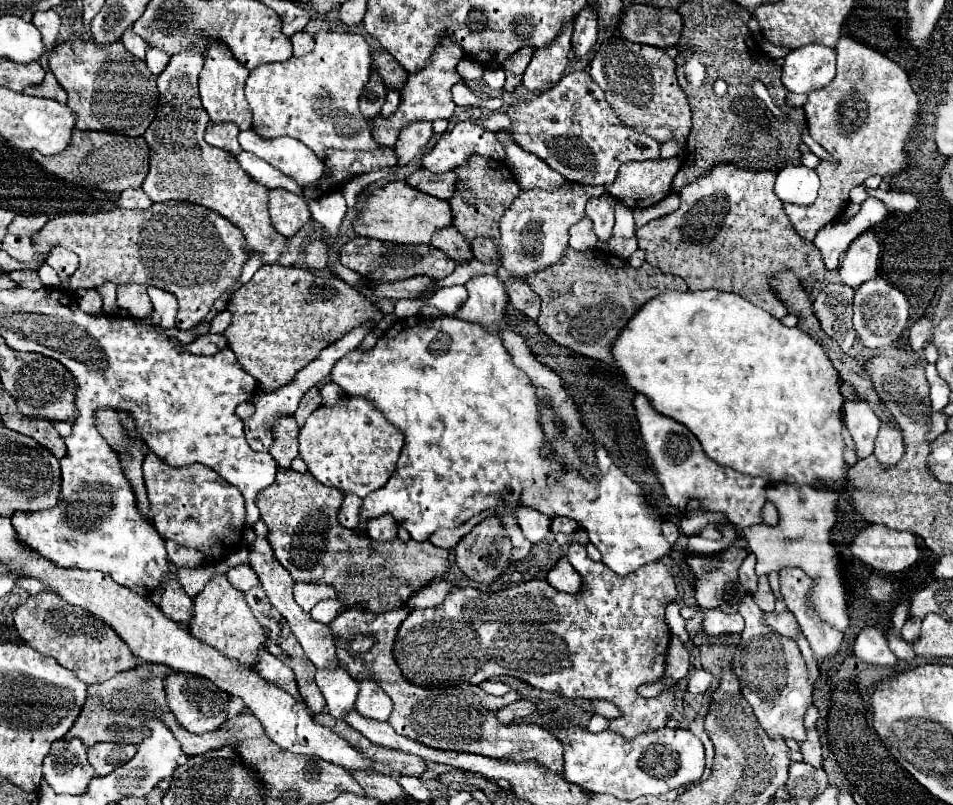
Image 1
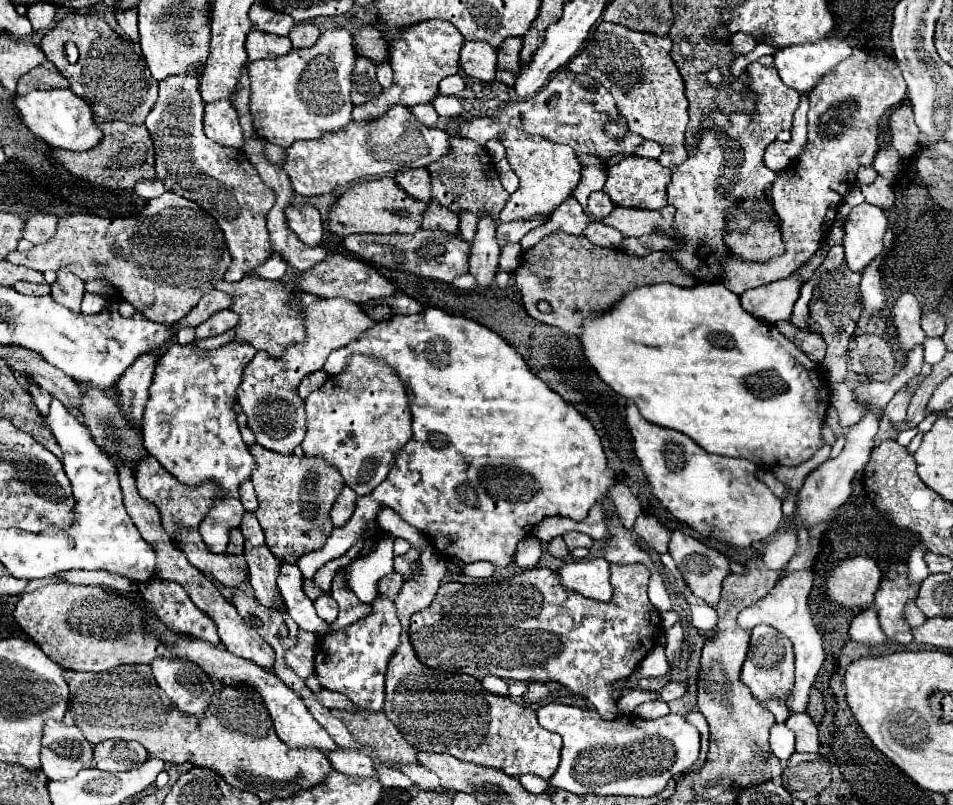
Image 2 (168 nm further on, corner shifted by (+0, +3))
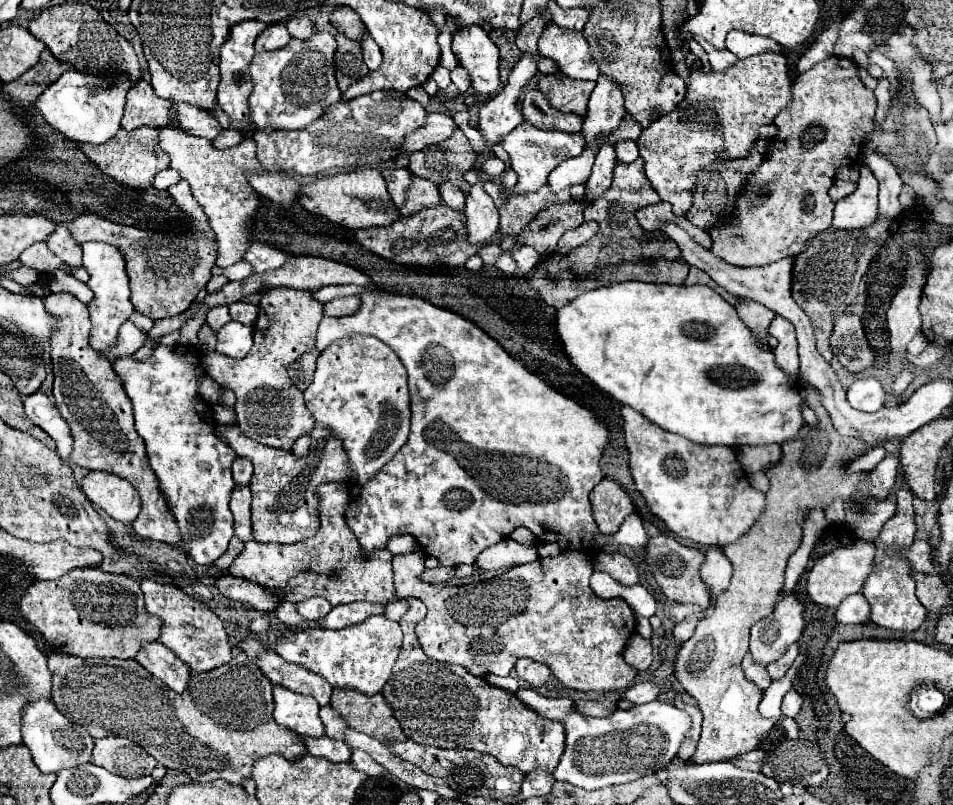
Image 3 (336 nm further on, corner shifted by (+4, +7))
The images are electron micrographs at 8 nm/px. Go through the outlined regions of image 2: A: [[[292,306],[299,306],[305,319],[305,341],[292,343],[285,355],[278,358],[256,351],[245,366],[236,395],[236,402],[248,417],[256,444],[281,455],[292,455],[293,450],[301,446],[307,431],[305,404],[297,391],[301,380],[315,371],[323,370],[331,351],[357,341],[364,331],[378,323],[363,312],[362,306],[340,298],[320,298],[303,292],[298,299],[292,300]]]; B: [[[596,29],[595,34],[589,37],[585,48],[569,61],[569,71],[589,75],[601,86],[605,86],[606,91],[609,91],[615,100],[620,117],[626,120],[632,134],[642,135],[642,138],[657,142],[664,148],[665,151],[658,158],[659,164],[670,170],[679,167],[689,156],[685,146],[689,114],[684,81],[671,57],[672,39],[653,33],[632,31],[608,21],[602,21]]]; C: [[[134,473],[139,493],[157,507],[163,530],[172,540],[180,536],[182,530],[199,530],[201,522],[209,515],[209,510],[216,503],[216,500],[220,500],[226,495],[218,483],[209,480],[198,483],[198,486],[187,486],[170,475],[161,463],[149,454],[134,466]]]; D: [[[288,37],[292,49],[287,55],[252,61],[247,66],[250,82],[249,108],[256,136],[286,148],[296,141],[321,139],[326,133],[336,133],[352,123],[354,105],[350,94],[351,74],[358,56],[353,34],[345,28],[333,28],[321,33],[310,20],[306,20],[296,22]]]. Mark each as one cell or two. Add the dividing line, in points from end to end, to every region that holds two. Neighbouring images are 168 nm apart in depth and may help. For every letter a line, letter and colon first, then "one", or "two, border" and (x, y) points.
A: one
B: one
C: one
D: two, border (321, 33), (311, 46), (292, 48)

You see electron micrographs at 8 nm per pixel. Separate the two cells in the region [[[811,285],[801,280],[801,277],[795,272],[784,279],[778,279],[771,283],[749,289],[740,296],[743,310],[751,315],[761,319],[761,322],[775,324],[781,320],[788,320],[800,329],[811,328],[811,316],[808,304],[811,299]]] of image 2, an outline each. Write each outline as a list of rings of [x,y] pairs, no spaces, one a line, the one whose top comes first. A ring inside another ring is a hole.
[[[795,272],[784,279],[749,289],[740,296],[743,310],[761,319],[761,322],[775,324],[789,320],[804,281]]]
[[[804,282],[803,287],[801,288],[799,300],[794,305],[793,312],[790,315],[790,319],[793,325],[800,327],[800,329],[811,328],[811,316],[808,309],[808,304],[811,299],[811,285]]]

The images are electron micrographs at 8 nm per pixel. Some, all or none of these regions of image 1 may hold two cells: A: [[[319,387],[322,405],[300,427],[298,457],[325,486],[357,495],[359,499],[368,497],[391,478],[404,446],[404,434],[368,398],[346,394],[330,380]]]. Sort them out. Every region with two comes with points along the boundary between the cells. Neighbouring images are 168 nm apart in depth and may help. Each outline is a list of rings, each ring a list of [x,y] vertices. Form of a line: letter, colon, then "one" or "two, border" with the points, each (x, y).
A: two, border (343, 392), (341, 397), (332, 405), (322, 405)

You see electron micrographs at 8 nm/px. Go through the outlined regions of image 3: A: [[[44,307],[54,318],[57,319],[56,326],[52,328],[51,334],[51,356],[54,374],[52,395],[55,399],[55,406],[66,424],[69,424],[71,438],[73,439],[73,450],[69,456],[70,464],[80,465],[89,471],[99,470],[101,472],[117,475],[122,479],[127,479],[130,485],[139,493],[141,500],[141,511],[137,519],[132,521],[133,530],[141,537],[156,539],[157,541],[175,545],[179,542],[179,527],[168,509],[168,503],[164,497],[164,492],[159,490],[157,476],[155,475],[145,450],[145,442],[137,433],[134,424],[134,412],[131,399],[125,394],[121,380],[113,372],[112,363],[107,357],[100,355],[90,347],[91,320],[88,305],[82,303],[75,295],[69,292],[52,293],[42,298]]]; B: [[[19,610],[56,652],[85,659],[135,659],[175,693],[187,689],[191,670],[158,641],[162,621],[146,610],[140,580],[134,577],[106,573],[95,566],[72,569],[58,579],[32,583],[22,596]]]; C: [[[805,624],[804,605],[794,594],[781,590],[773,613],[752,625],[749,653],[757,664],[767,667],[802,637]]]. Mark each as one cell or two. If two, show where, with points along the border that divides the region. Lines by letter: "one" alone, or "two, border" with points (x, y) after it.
A: one
B: two, border (157, 640), (145, 642), (134, 658)
C: one

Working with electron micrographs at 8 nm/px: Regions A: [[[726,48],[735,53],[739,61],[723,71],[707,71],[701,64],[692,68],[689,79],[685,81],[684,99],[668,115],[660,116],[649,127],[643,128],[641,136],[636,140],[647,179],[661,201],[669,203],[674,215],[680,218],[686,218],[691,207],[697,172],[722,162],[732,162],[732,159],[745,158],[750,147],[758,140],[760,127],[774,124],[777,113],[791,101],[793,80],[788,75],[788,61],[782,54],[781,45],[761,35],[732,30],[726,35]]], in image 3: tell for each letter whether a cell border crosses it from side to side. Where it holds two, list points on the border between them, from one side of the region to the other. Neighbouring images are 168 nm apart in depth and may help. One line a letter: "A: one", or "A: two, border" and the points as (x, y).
A: two, border (781, 52), (765, 50), (739, 59)

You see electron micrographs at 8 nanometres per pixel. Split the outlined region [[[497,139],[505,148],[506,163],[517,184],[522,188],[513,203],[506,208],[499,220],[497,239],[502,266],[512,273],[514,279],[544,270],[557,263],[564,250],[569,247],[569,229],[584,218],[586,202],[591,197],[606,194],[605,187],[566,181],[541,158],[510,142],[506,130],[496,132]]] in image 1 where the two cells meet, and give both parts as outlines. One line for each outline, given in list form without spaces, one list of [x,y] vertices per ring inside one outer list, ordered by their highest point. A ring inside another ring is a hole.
[[[505,129],[497,131],[496,135],[505,148],[506,160],[504,162],[522,189],[537,188],[555,191],[566,186],[566,179],[553,168],[550,168],[549,165],[546,165],[546,162],[542,162],[541,158],[510,142]]]
[[[568,181],[566,186],[555,191],[532,189],[517,195],[499,220],[497,239],[502,266],[512,273],[514,279],[544,270],[557,263],[564,250],[569,247],[569,229],[584,218],[586,202],[591,197],[606,194],[605,187]]]

